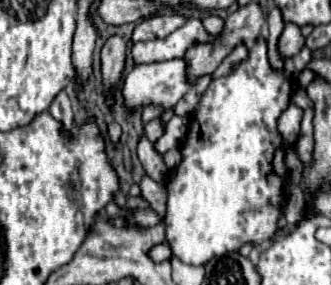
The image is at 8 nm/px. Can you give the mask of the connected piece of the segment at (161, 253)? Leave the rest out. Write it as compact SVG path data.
M154 245L150 251L148 251L148 257L154 261L154 263L162 263L162 261L168 261L172 257L172 251L168 245Z

